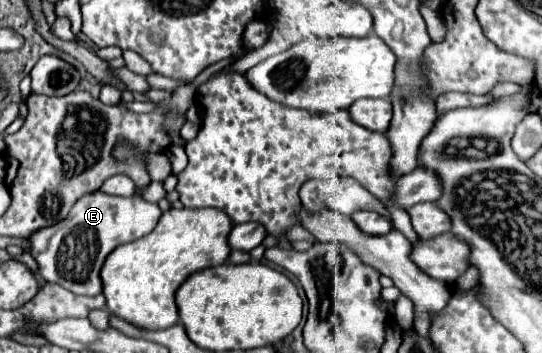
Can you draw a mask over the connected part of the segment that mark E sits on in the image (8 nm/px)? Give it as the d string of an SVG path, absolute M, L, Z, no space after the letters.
M100 190L82 196L70 210L70 214L60 220L58 224L52 224L50 228L40 228L38 232L34 232L34 236L28 238L30 244L30 254L32 258L38 262L38 274L52 284L58 284L78 296L98 296L102 292L102 280L100 280L100 268L106 260L106 256L120 244L132 242L142 238L144 234L148 234L150 230L154 230L154 226L158 224L162 212L158 208L158 204L152 204L148 200L144 200L142 196L136 198L122 198L122 196L110 196L104 194Z

